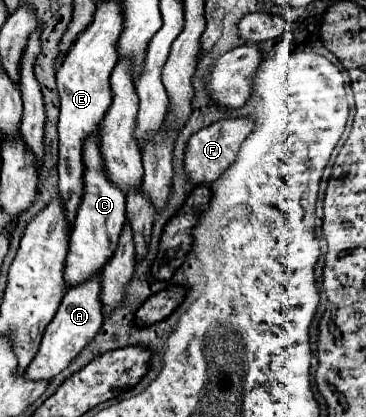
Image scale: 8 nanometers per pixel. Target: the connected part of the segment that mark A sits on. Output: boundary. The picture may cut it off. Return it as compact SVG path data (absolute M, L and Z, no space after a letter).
M93 273L87 281L69 287L69 291L65 293L59 311L55 313L53 321L47 325L41 347L35 355L35 359L29 363L25 375L27 379L51 379L57 373L61 373L69 361L73 361L73 357L87 345L87 341L91 341L91 337L95 337L95 333L101 329L103 325L103 305L101 305L101 273Z

